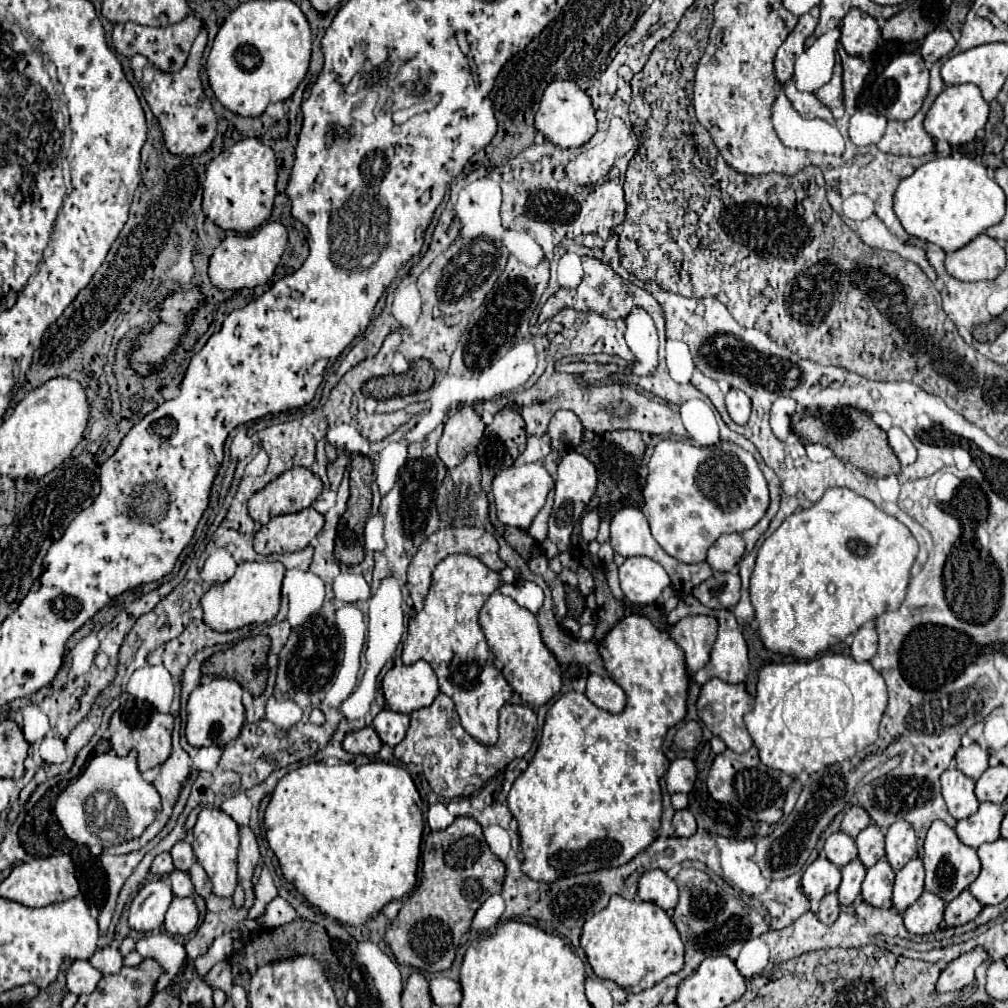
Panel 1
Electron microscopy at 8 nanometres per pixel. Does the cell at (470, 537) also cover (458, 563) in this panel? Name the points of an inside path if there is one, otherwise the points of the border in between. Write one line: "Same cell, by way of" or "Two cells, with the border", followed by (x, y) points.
Two cells, with the border (413, 614), (419, 613), (423, 609), (425, 598), (432, 584), (433, 572), (447, 556), (468, 554), (482, 560), (489, 568), (500, 571)

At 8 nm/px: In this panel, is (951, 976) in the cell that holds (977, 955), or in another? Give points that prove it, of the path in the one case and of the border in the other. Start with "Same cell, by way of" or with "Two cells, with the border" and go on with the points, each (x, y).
Same cell, by way of (965, 970)

